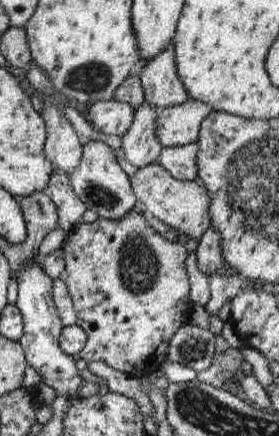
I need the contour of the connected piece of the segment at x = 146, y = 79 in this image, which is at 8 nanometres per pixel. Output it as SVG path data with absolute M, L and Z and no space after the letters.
M173 42L159 52L155 58L147 60L147 64L140 68L139 78L143 88L144 102L149 102L155 108L163 109L171 104L183 104L188 94L175 72L175 54Z

